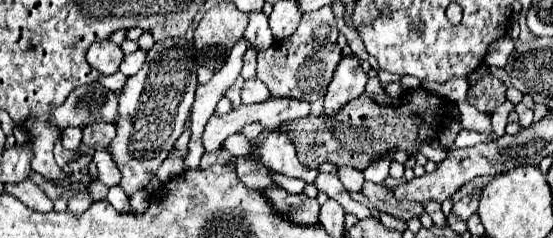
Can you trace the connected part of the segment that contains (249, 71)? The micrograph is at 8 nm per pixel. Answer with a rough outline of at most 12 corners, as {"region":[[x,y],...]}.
{"region":[[256,49],[244,55],[242,77],[256,77]]}

